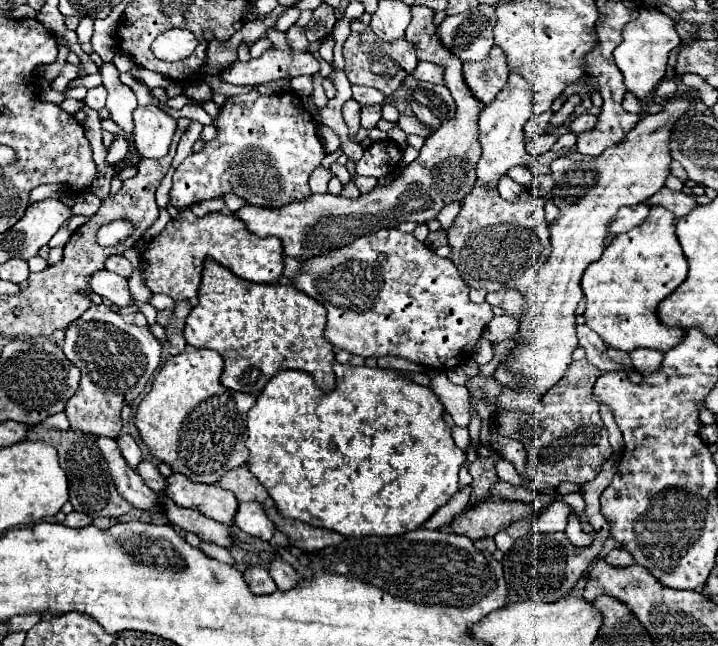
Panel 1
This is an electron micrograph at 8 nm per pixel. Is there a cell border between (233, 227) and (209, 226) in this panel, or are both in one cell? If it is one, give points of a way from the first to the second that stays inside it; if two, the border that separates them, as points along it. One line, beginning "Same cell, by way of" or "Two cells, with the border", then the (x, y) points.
Same cell, by way of (221, 227)

